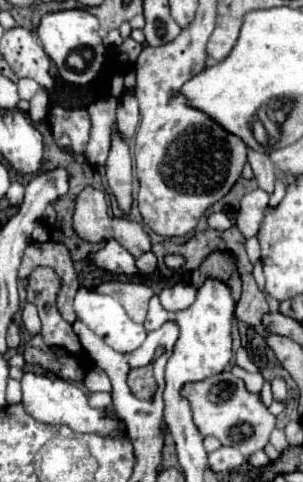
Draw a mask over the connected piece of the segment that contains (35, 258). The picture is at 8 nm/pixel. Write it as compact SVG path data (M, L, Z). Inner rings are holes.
M52 241L44 243L44 245L30 243L22 257L20 277L26 279L34 267L52 267L58 273L58 277L62 281L62 287L58 293L58 311L68 323L74 323L76 313L72 309L72 299L80 285L78 285L76 273L72 269L72 259L70 259L68 249L62 243L52 243Z

